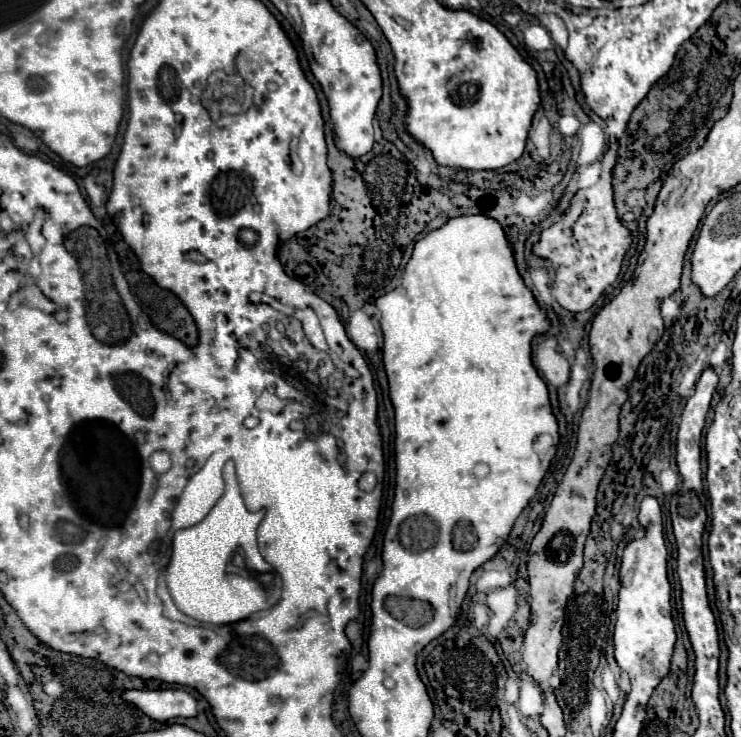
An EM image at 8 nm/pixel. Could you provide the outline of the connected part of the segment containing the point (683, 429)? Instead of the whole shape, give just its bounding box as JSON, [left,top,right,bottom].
[675,368,717,494]

